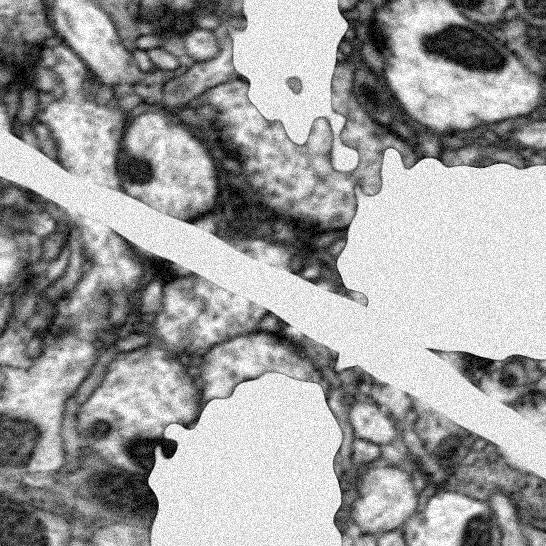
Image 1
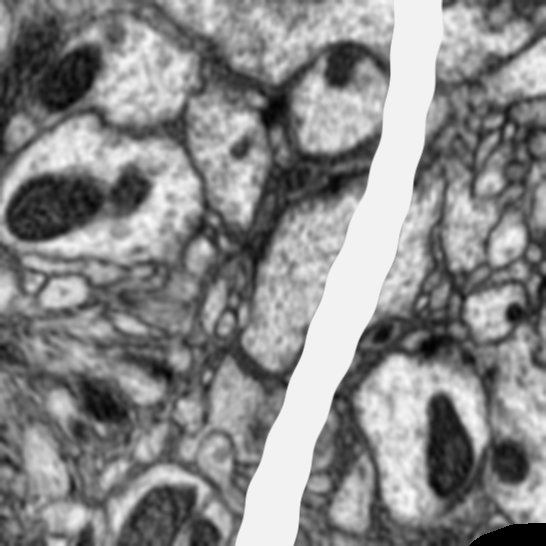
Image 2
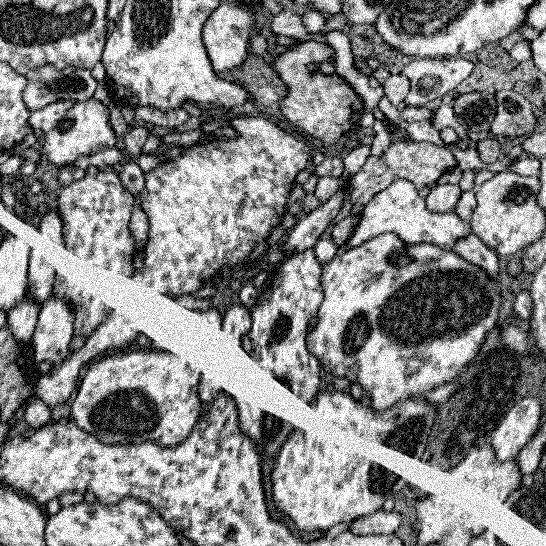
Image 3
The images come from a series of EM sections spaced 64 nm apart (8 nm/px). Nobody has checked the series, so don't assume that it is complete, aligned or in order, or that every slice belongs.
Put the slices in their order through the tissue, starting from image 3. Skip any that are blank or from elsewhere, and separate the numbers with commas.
3, 2, 1

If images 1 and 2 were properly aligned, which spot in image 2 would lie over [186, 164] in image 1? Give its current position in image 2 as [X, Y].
[335, 126]

